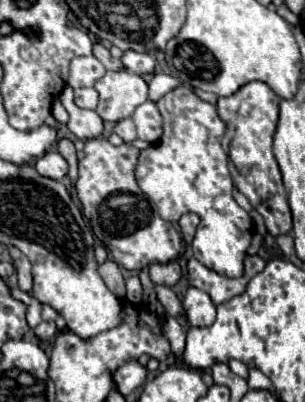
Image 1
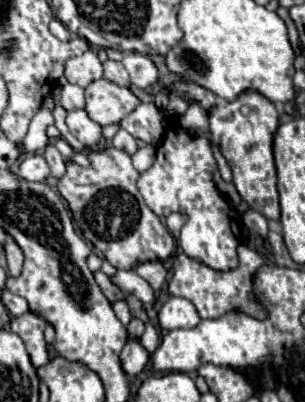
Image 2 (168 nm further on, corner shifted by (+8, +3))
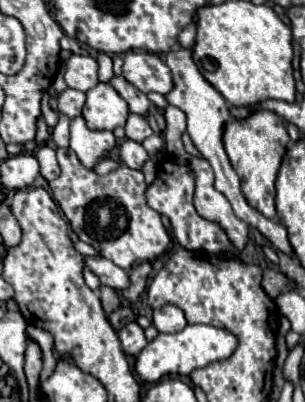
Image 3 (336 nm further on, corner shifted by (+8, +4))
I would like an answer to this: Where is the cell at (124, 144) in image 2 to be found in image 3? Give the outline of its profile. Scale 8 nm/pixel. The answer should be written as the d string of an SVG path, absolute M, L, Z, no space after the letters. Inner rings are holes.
M126 140L124 144L120 144L120 158L122 162L132 168L132 170L142 170L144 162L150 158L148 152L144 150L142 144L138 142L132 142L132 140Z

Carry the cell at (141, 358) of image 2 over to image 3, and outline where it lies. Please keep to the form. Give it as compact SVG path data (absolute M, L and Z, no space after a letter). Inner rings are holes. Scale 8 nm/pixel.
M136 322L126 324L126 326L118 332L118 338L120 338L120 344L122 344L124 352L130 354L130 356L136 356L136 354L148 344L148 340L146 340L146 336L144 336L144 330L142 330Z

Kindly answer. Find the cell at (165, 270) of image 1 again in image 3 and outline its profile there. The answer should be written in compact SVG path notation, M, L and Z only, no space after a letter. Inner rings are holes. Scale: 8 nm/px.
M146 262L146 264L138 264L134 266L130 272L128 272L128 280L130 280L130 286L126 290L122 290L122 296L130 302L138 300L138 296L144 292L146 288L146 280L148 280L148 274L152 272L152 266Z

